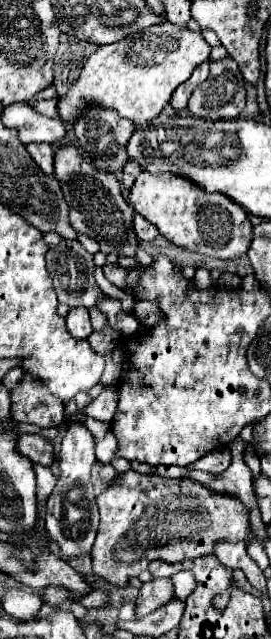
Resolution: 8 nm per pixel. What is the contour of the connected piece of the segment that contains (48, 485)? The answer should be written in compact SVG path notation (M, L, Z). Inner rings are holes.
M33 464L33 470L37 476L37 510L41 514L43 502L49 498L49 494L57 484L57 476L47 466L41 466L41 464Z

